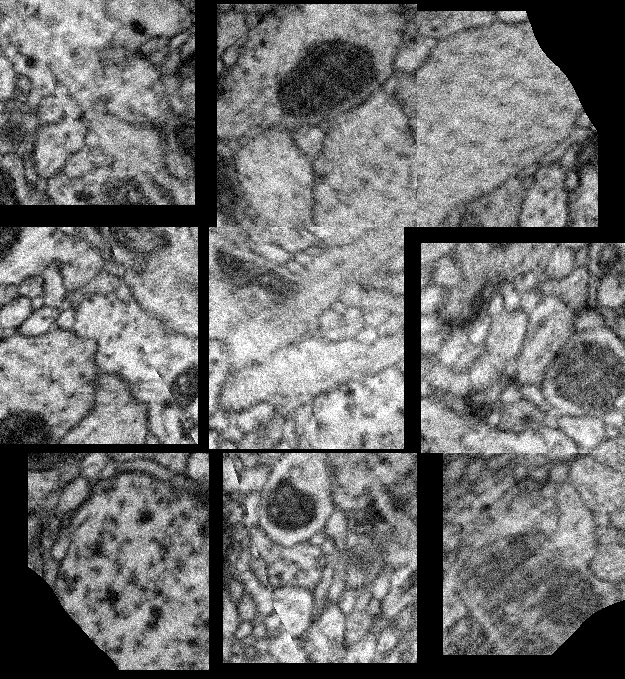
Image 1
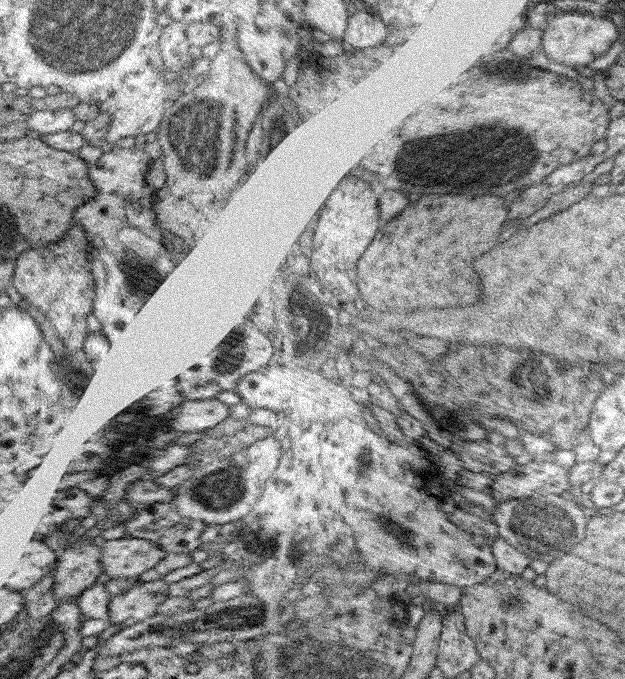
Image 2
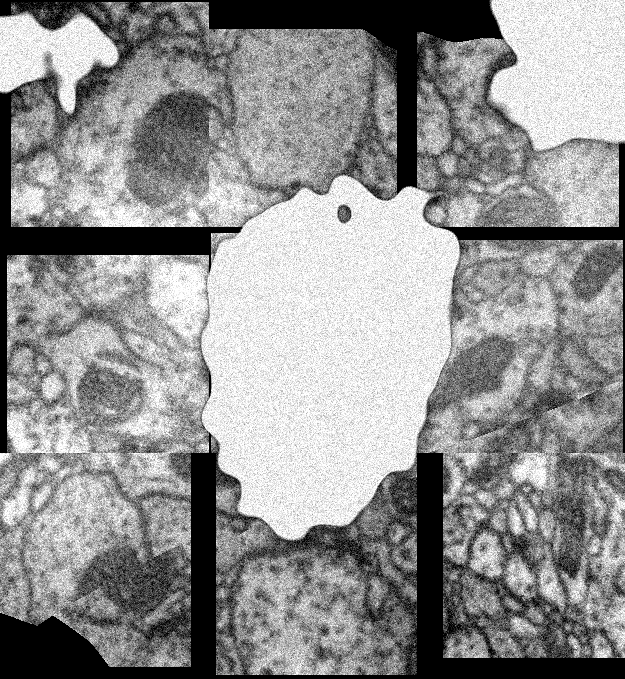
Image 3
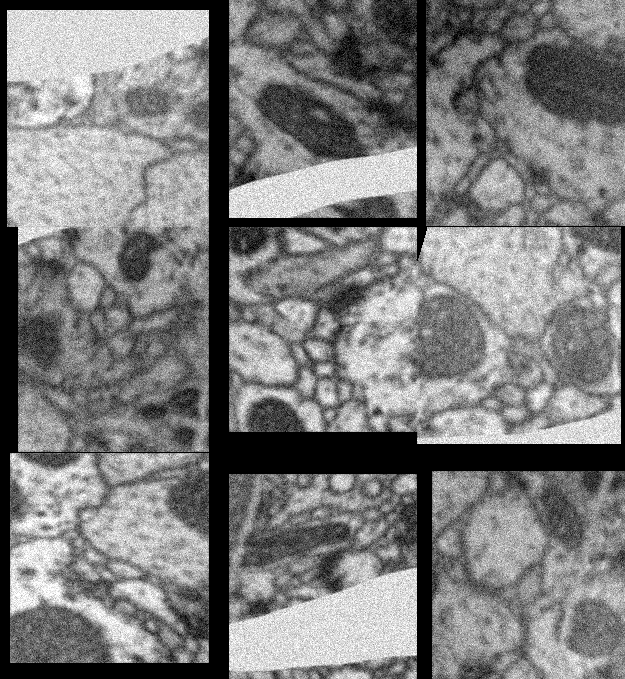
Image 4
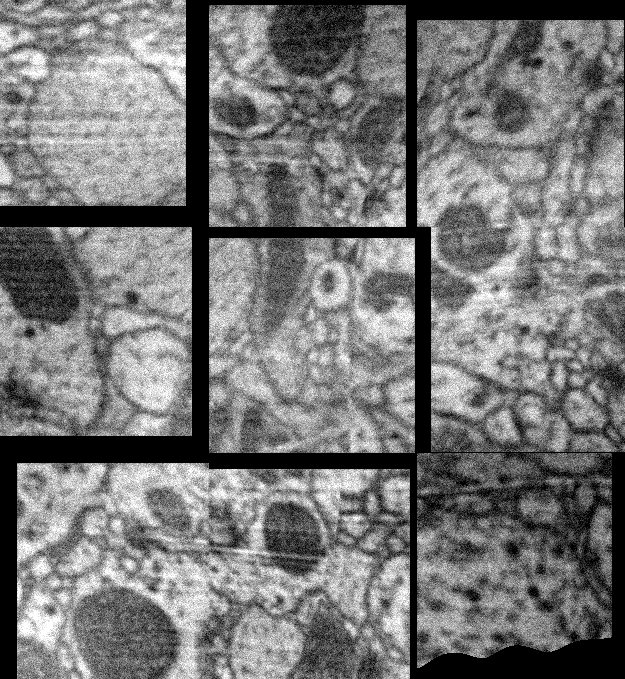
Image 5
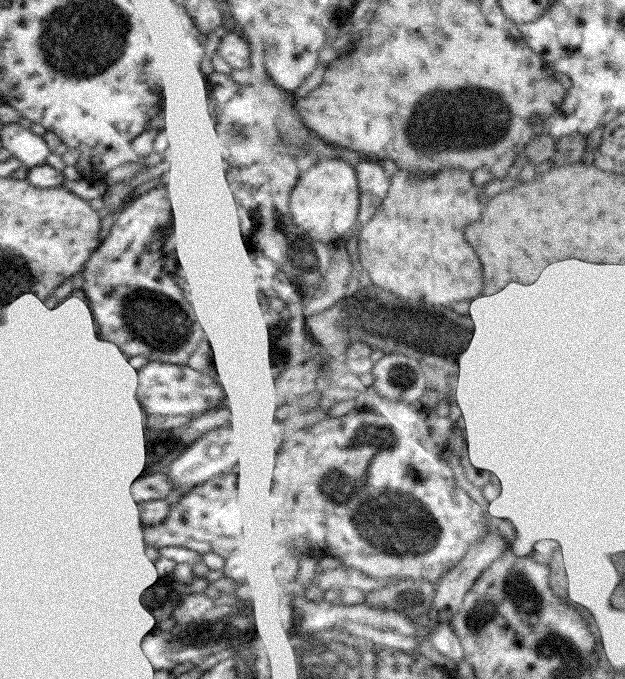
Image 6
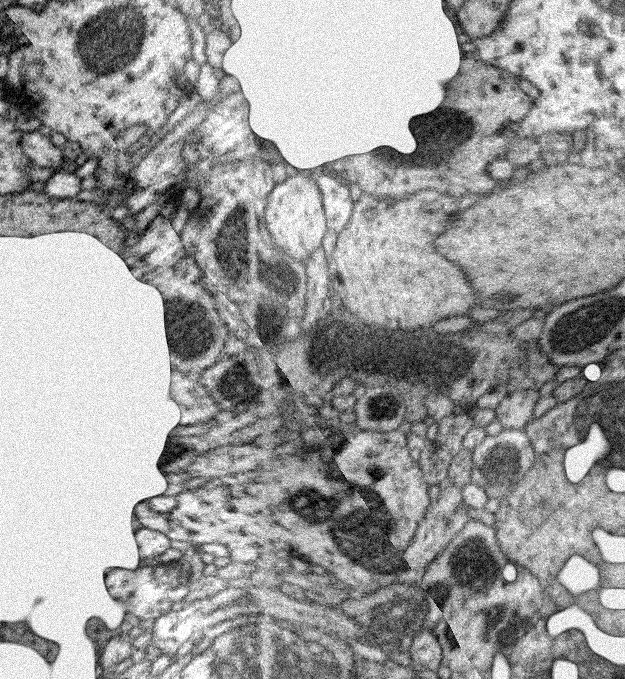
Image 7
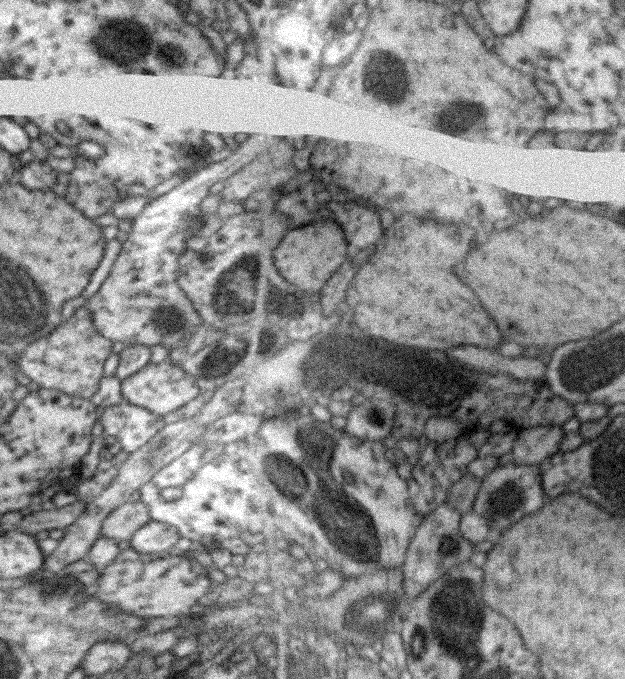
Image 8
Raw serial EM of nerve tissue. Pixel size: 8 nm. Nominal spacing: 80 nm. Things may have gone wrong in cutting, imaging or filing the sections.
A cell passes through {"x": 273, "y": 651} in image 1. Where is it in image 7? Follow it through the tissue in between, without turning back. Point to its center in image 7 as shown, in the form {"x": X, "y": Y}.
{"x": 146, "y": 544}

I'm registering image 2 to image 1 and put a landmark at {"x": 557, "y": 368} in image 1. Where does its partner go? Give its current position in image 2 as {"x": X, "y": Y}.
{"x": 524, "y": 511}

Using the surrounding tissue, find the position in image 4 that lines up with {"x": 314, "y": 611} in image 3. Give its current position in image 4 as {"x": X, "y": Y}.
{"x": 401, "y": 332}

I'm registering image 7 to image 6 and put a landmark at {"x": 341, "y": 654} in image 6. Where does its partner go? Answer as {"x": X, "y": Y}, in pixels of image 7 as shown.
{"x": 325, "y": 654}

